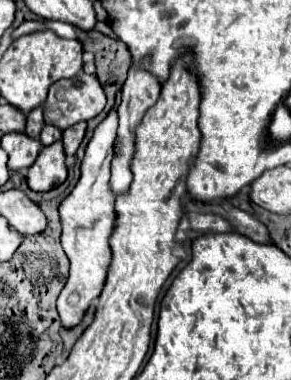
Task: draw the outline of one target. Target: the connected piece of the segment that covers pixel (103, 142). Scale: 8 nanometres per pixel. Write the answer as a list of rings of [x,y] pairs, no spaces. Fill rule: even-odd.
[[[112,110],[94,130],[92,140],[88,142],[84,160],[82,160],[82,176],[72,190],[72,194],[60,204],[60,220],[62,220],[62,246],[66,256],[70,258],[70,276],[66,280],[64,290],[58,296],[58,314],[64,328],[74,328],[82,322],[84,312],[90,302],[100,296],[106,270],[110,264],[110,236],[114,230],[114,194],[110,188],[110,160],[112,160],[112,144],[116,138],[118,116]]]

